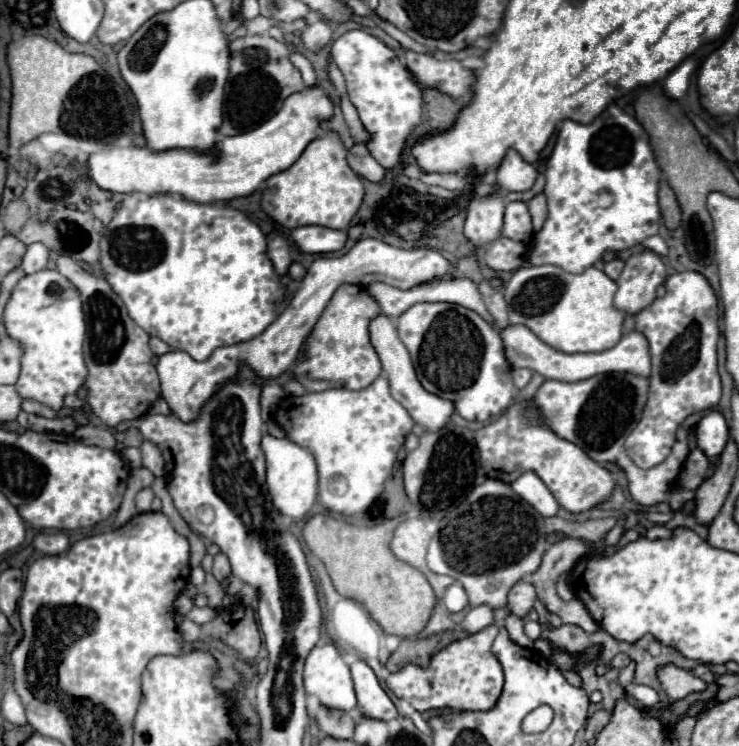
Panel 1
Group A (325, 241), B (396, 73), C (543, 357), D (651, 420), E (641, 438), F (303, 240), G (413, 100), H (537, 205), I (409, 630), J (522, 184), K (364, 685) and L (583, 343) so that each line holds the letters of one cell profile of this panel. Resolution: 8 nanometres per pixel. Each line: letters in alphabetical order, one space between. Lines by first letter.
A F
B G
C
D E
H
I
J
K
L

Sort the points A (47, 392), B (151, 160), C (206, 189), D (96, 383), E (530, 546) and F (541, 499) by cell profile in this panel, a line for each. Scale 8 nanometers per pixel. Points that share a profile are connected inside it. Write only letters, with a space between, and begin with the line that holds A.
A
B C
D
E
F

